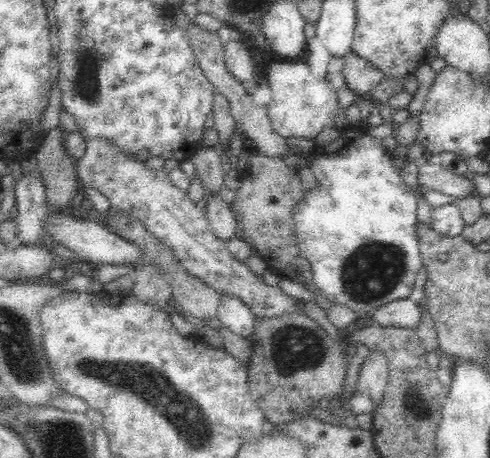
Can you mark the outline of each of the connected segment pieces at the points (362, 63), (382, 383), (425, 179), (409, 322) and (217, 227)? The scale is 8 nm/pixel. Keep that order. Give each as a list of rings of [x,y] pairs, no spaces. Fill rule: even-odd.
[[[352,51],[342,58],[344,59],[342,73],[347,86],[358,96],[370,97],[374,88],[383,80],[382,71]]]
[[[372,351],[358,372],[357,392],[370,398],[375,410],[382,404],[388,382],[388,359],[380,351]]]
[[[426,163],[419,166],[419,184],[426,189],[430,189],[446,196],[468,197],[470,192],[474,192],[474,185],[471,180],[463,175],[457,175],[452,170],[444,169],[442,165]]]
[[[406,298],[384,304],[373,313],[372,318],[382,327],[392,326],[415,330],[420,324],[420,316],[422,316],[420,304]]]
[[[219,194],[206,197],[206,217],[211,231],[225,241],[234,238],[237,222],[231,204],[226,203]]]

